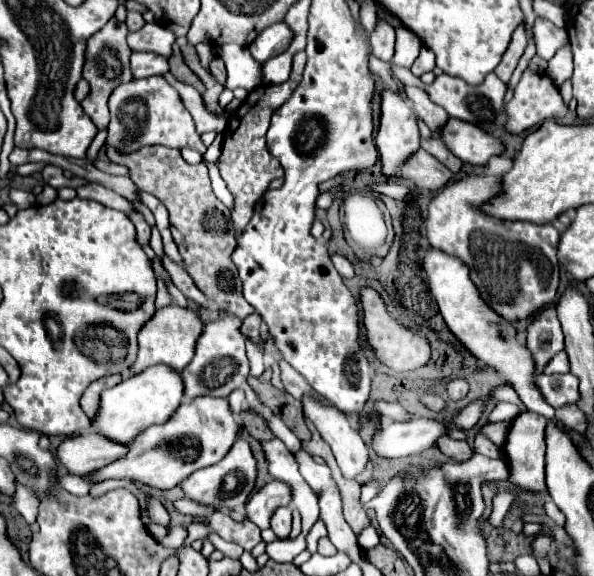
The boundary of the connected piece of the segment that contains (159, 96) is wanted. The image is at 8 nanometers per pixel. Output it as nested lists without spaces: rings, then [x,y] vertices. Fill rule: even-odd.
[[[132,52],[130,68],[132,68],[134,80],[124,86],[118,86],[112,92],[112,98],[108,100],[112,118],[108,124],[106,142],[118,148],[122,154],[128,154],[128,152],[140,150],[142,146],[152,146],[152,144],[162,144],[162,146],[178,148],[178,150],[194,148],[200,154],[204,154],[206,146],[196,134],[194,120],[190,112],[184,108],[178,92],[164,80],[164,76],[154,76],[154,74],[168,72],[168,58],[156,56],[152,52]]]

